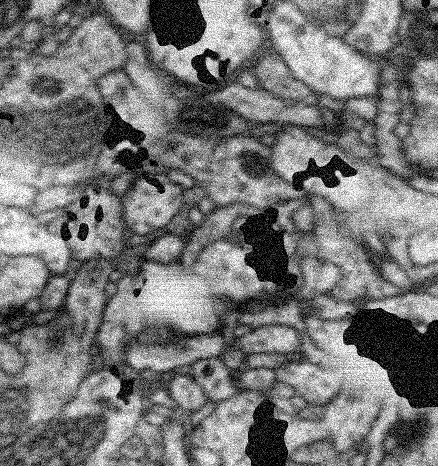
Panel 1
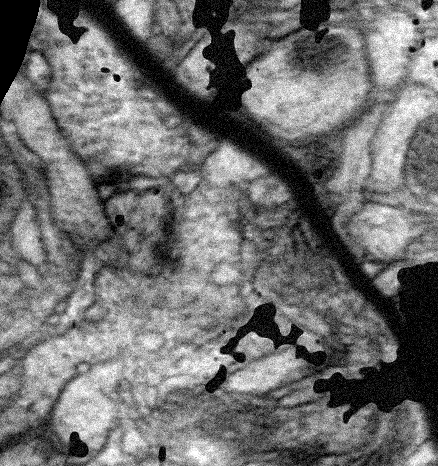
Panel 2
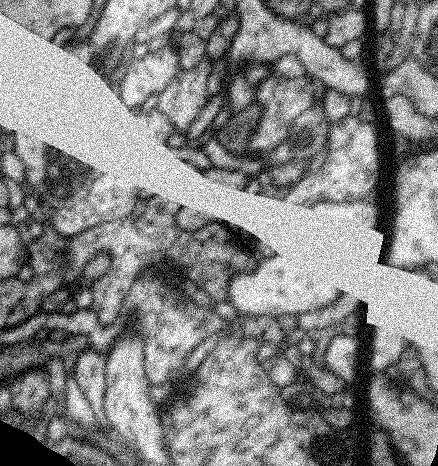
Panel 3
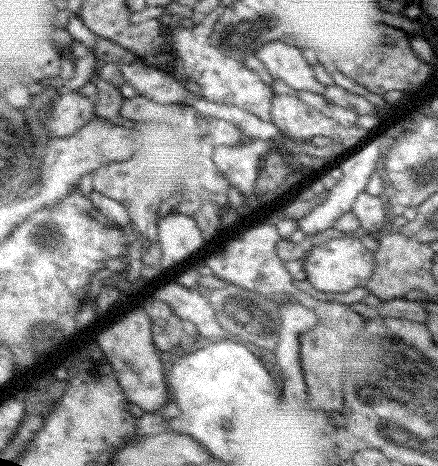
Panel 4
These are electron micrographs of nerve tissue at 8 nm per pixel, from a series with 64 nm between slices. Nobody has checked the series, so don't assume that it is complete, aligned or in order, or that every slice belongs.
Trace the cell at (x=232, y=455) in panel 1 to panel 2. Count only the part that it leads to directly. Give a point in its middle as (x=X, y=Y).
(x=191, y=417)

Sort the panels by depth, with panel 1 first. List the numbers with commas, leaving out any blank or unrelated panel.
1, 4, 3, 2

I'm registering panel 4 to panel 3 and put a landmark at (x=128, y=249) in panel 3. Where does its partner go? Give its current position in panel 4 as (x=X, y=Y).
(x=179, y=111)

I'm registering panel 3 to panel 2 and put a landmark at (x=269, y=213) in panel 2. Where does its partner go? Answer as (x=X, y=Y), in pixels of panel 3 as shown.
(x=282, y=190)

